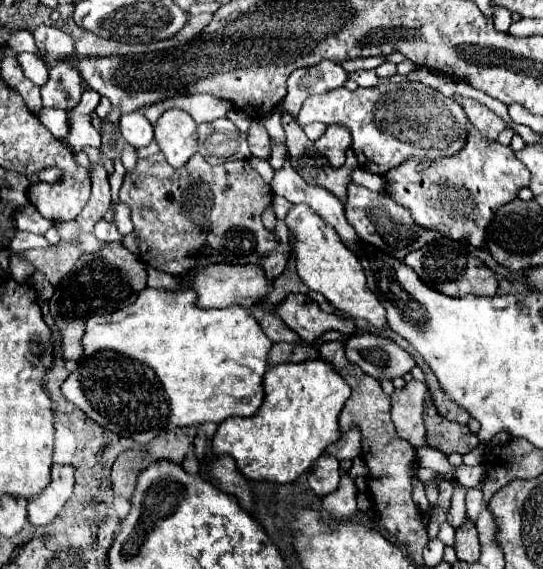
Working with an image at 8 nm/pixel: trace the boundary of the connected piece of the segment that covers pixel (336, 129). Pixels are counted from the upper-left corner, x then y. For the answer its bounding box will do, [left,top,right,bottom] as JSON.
[315,125,353,167]

